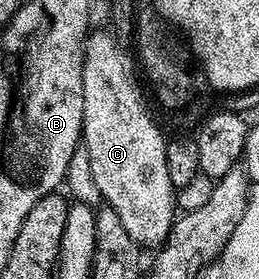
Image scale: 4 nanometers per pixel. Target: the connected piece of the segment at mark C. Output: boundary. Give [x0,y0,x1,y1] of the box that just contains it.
[81,33,176,247]

